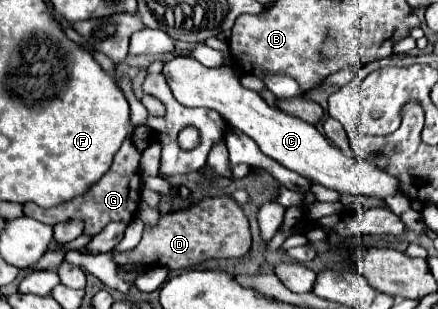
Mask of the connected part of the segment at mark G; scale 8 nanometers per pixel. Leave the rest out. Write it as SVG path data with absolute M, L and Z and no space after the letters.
M123 143L119 153L115 155L113 165L107 171L107 175L103 175L103 179L99 179L99 183L89 187L83 195L79 195L67 203L59 203L57 207L51 207L51 209L41 209L35 203L25 203L23 205L25 215L33 217L41 223L47 223L47 225L55 225L55 223L69 221L69 219L81 219L81 221L85 221L85 233L87 235L97 235L111 221L129 223L135 215L135 209L139 207L139 201L141 201L141 195L139 195L139 187L141 187L139 159L141 159L141 153L135 149L135 145Z

